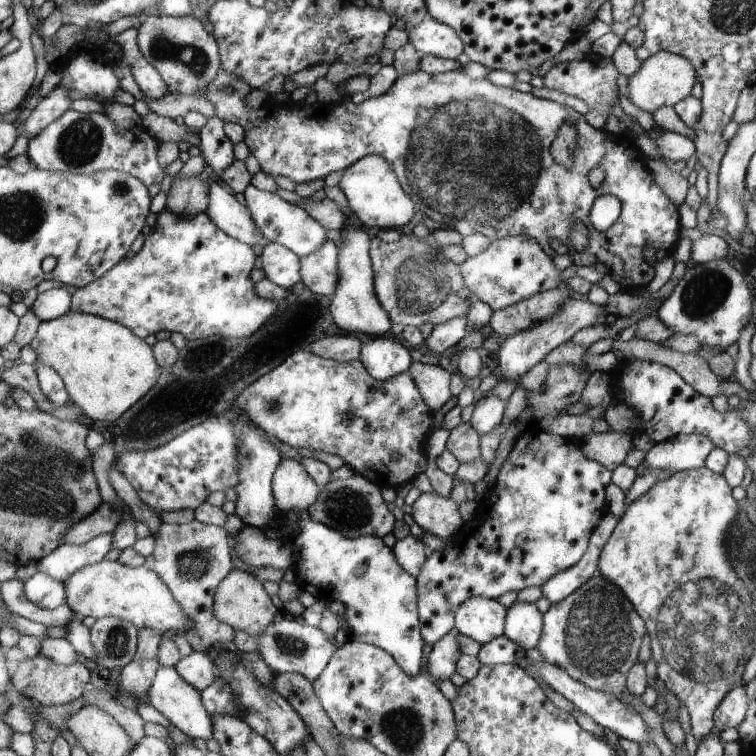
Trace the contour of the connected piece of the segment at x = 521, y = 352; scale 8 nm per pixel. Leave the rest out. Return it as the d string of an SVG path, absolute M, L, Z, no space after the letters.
M575 297L564 301L556 311L555 315L538 321L535 325L530 326L526 330L521 330L518 334L506 336L504 342L500 344L500 348L495 354L500 364L501 377L504 379L516 380L516 384L520 379L538 362L544 359L544 355L556 348L562 342L571 340L571 338L580 329L594 326L598 321L604 320L608 316L608 312L603 305L590 303L584 297Z

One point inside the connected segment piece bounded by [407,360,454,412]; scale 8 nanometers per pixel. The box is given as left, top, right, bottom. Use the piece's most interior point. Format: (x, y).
(433, 382)

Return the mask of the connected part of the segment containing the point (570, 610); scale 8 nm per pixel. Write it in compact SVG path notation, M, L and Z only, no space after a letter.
M598 573L596 576L592 577L588 582L585 582L583 585L580 585L580 588L577 588L570 596L564 598L556 604L551 604L546 613L543 614L543 634L539 638L538 650L543 656L543 660L549 663L552 663L554 666L563 668L570 678L581 682L582 684L588 685L590 688L611 694L615 696L618 700L622 701L626 706L630 706L636 714L639 714L629 703L624 701L621 696L624 691L627 690L627 672L632 668L634 662L638 661L638 652L640 648L640 643L644 634L647 633L647 625L644 622L643 618L640 618L639 613L635 610L635 606L632 606L631 601L627 598L627 595L620 590L620 587L616 586L614 583L604 580L604 577L600 577Z

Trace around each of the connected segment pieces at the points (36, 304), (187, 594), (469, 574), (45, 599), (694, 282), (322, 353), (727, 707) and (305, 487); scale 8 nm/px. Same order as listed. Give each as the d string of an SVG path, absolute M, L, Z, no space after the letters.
M64 286L49 289L38 293L30 308L41 323L48 322L71 310L71 295Z
M196 518L186 524L169 524L162 520L157 534L153 569L167 583L191 620L189 632L180 636L187 639L194 651L201 653L215 643L232 642L235 630L220 622L213 613L217 586L235 569L229 534L224 527L207 525Z
M537 424L521 432L508 458L500 467L488 498L477 504L473 518L462 536L446 537L442 550L426 557L418 574L418 613L424 642L437 643L455 628L455 610L469 598L497 599L508 590L541 587L555 574L572 568L586 554L596 523L608 514L606 486L612 471L607 464L589 459L575 438L545 432Z
M27 571L23 580L23 594L41 609L55 609L67 601L66 586L46 573Z
M733 256L704 264L690 264L670 296L658 307L656 316L674 333L696 337L703 345L697 355L708 363L717 352L726 351L728 346L738 343L743 330L752 322L752 294L745 272L735 263Z
M343 332L314 341L309 350L312 354L325 359L354 361L360 356L361 343L357 335Z
M743 685L728 690L714 711L715 727L720 731L726 728L737 728L745 719L749 700Z
M294 459L280 461L271 487L276 507L284 514L308 510L319 497L319 483L307 473L301 462Z

